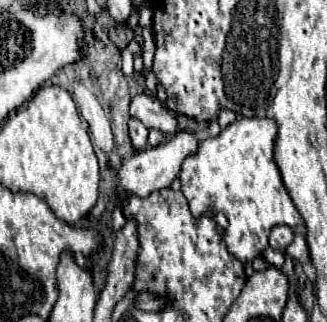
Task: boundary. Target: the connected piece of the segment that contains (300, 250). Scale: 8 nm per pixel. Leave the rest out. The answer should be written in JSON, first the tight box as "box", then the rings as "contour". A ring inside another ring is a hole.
{"box":[284,231,310,263],"contour":[[[296,231],[296,237],[294,237],[294,241],[286,247],[286,251],[284,251],[286,255],[290,255],[290,257],[294,257],[294,259],[298,259],[300,263],[306,263],[306,261],[310,261],[310,251],[308,251],[308,243],[306,243],[306,237],[302,235],[302,233],[298,233]]]}

